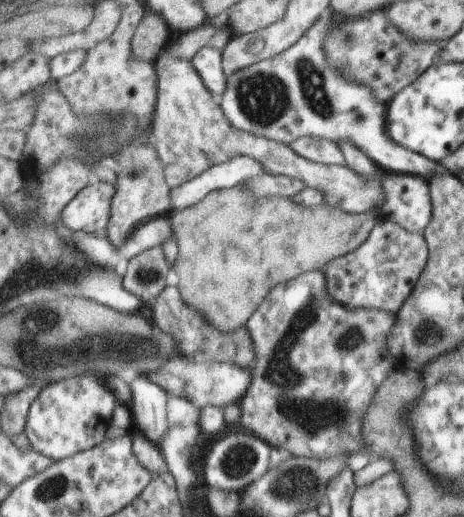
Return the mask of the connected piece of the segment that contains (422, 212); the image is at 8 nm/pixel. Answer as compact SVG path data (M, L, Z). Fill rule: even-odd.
M383 171L382 188L385 192L385 199L382 206L377 209L382 219L391 220L393 223L404 227L407 231L413 233L424 233L425 228L432 221L433 204L429 181L423 176L415 174L404 174L401 172Z

